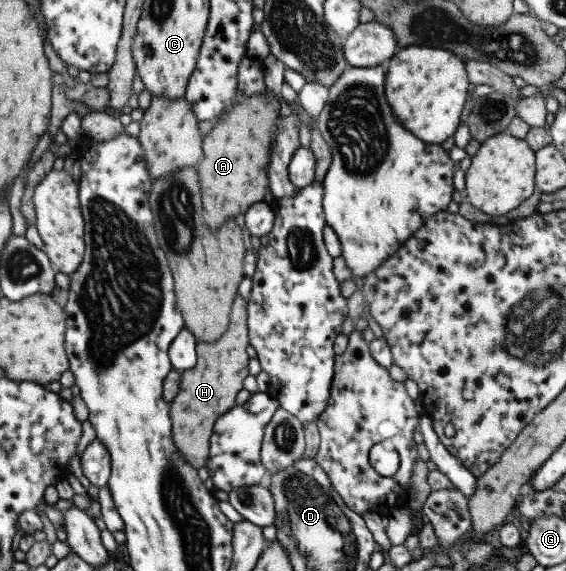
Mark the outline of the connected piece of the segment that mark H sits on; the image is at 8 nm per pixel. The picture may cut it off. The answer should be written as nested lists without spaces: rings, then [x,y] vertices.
[[[238,293],[230,311],[227,331],[215,343],[197,343],[196,364],[188,370],[181,371],[178,394],[169,403],[172,438],[187,463],[196,470],[207,463],[210,454],[210,437],[216,419],[236,405],[236,395],[243,389],[243,380],[249,375],[247,304],[243,296]]]

